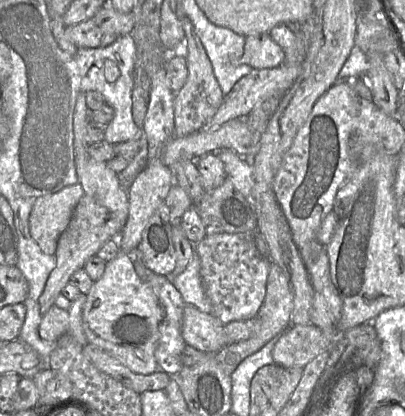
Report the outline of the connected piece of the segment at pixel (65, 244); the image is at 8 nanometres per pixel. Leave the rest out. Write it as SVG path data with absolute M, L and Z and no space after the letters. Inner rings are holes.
M84 194L76 205L70 222L59 236L56 248L56 266L50 273L45 288L39 298L40 313L42 315L54 305L61 290L69 283L71 275L78 269L82 269L89 258L96 255L100 247L109 240L105 222L110 212L94 197Z

